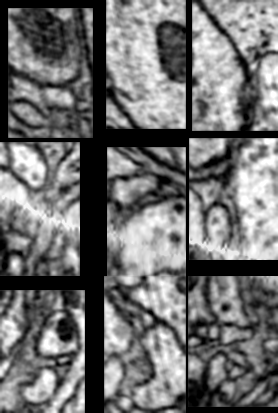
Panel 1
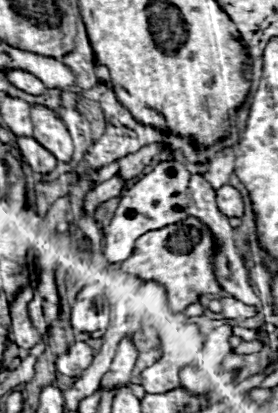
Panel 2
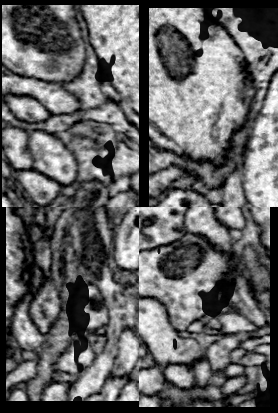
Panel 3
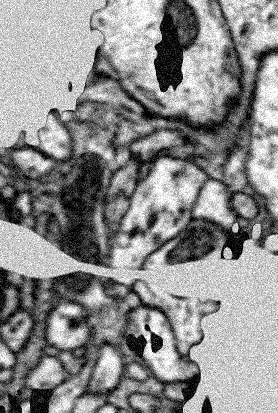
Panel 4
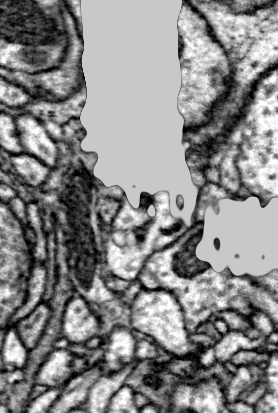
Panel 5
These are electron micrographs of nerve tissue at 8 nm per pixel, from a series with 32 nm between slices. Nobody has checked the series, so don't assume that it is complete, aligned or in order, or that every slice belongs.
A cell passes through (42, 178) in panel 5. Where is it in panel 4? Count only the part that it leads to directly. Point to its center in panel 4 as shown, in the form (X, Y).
(36, 167)

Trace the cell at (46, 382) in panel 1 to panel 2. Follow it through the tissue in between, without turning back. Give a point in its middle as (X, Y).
(80, 358)

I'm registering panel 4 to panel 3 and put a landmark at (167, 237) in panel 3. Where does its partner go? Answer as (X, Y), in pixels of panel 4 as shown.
(173, 231)

